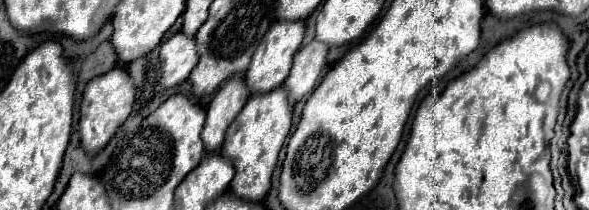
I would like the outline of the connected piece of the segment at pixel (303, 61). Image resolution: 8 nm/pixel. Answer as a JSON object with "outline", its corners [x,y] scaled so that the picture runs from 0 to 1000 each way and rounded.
{"outline":[[[528,190],[521,219],[514,219],[501,276],[497,324],[484,381],[484,410],[491,429],[494,486],[508,486],[514,457],[528,448],[538,410],[542,371],[548,362],[548,333],[555,314],[555,210],[542,190]]]}

